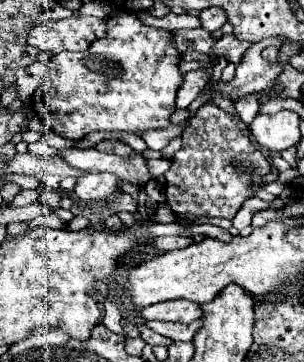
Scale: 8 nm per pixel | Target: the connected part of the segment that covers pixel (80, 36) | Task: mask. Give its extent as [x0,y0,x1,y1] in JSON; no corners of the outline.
[27,16,107,54]

